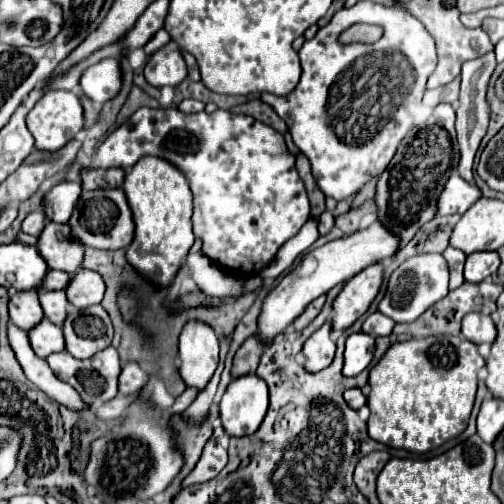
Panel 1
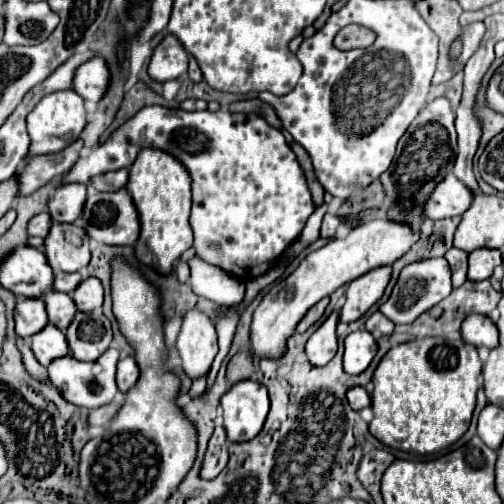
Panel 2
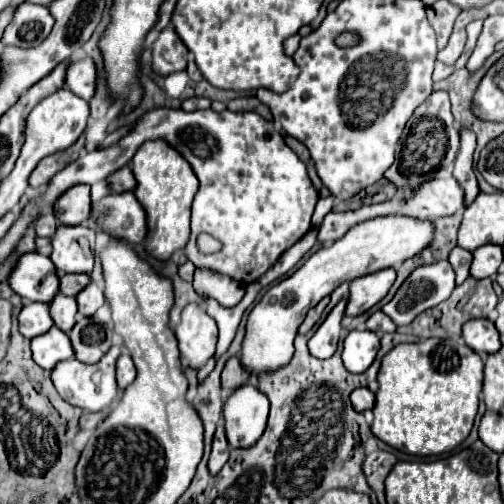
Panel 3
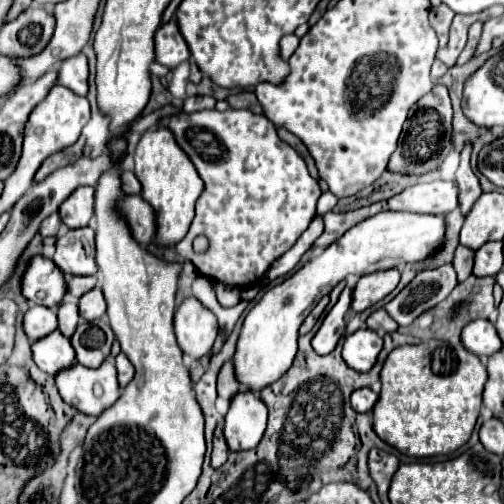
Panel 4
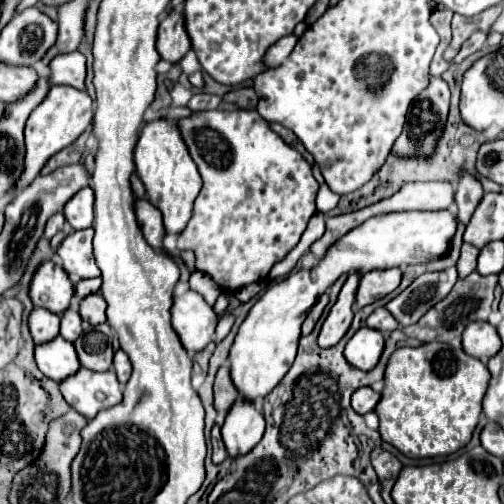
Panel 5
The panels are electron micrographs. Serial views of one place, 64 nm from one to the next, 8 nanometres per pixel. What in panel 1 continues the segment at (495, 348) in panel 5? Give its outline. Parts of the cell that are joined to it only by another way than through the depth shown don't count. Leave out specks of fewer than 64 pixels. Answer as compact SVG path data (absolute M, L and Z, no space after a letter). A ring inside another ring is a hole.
M470 312L470 314L464 316L464 320L462 320L462 334L464 334L470 342L474 342L474 344L494 342L494 338L496 338L496 326L494 326L490 314Z

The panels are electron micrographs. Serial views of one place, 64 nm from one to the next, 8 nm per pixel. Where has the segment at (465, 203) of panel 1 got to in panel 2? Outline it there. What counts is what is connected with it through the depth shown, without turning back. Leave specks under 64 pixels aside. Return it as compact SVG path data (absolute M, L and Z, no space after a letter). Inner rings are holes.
M454 174L442 180L426 202L424 218L450 218L464 214L474 200L474 192L466 188Z

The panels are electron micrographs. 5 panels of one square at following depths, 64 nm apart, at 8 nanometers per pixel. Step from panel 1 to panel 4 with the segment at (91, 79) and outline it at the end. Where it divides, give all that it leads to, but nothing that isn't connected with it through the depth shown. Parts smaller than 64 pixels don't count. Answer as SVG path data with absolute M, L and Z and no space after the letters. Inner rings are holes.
M84 54L68 58L64 64L60 64L58 84L70 88L78 96L88 94L88 60Z

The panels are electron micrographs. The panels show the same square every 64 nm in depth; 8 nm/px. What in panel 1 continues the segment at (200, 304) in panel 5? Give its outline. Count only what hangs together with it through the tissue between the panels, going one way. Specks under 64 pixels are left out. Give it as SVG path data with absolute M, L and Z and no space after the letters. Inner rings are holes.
M188 322L180 334L180 376L186 386L202 392L218 368L218 336L204 322Z

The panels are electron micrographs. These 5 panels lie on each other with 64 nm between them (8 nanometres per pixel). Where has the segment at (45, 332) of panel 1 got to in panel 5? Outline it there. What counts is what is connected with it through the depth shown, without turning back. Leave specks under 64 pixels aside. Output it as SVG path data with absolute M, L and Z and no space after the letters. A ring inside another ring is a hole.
M56 336L44 344L38 344L34 352L36 352L38 368L56 382L64 380L64 376L70 376L72 372L78 372L80 368L72 342L64 340L62 336Z

